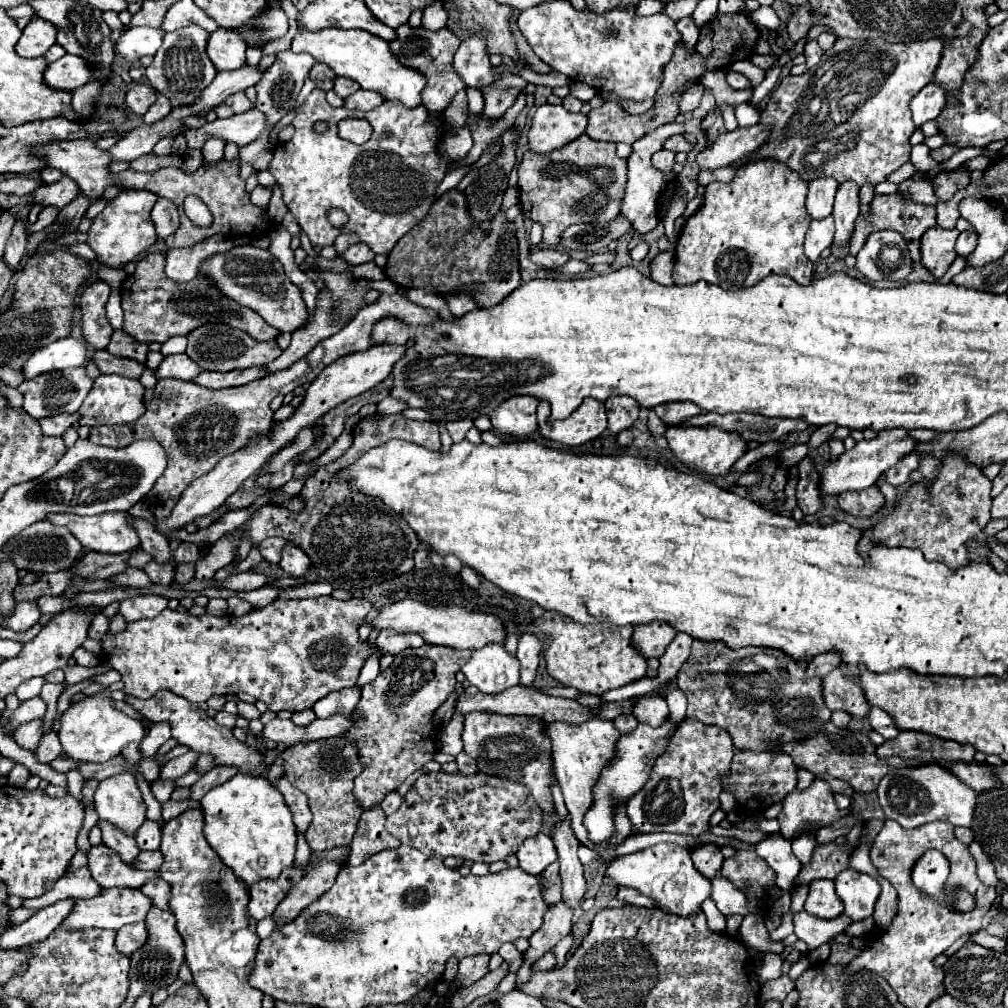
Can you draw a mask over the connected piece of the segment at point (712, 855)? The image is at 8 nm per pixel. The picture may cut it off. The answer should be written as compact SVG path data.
M701 844L691 852L691 860L695 864L695 868L709 880L715 878L715 874L721 870L721 862L723 862L723 854L719 852L717 844Z

